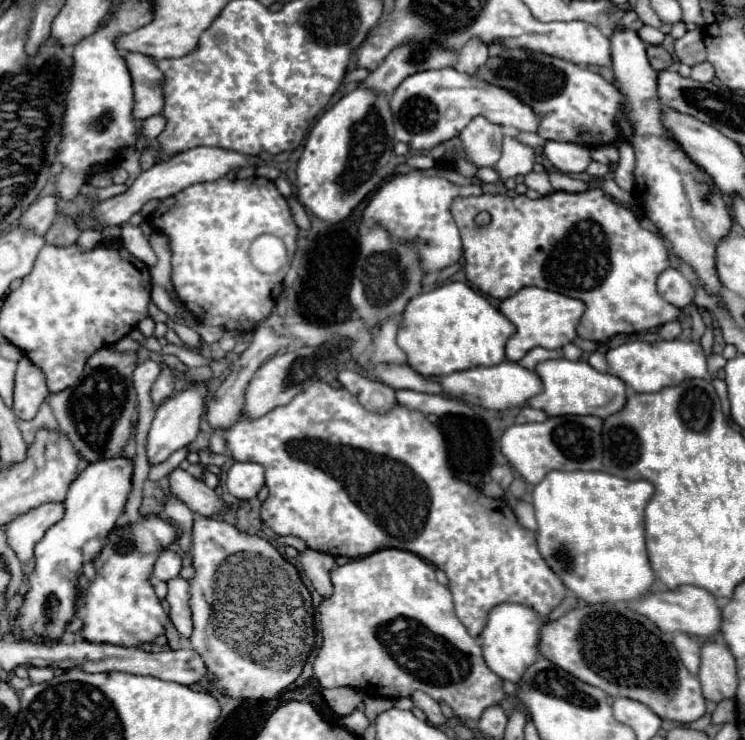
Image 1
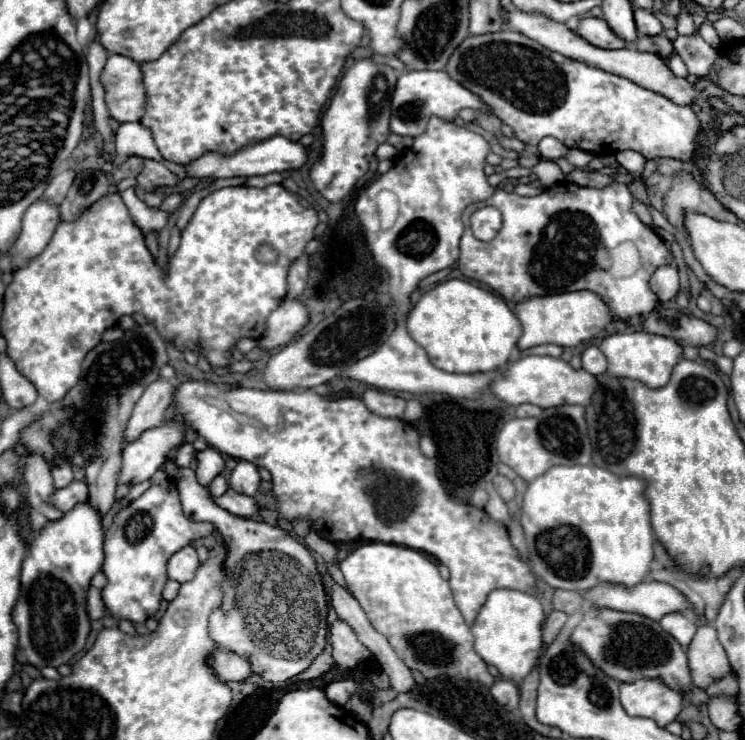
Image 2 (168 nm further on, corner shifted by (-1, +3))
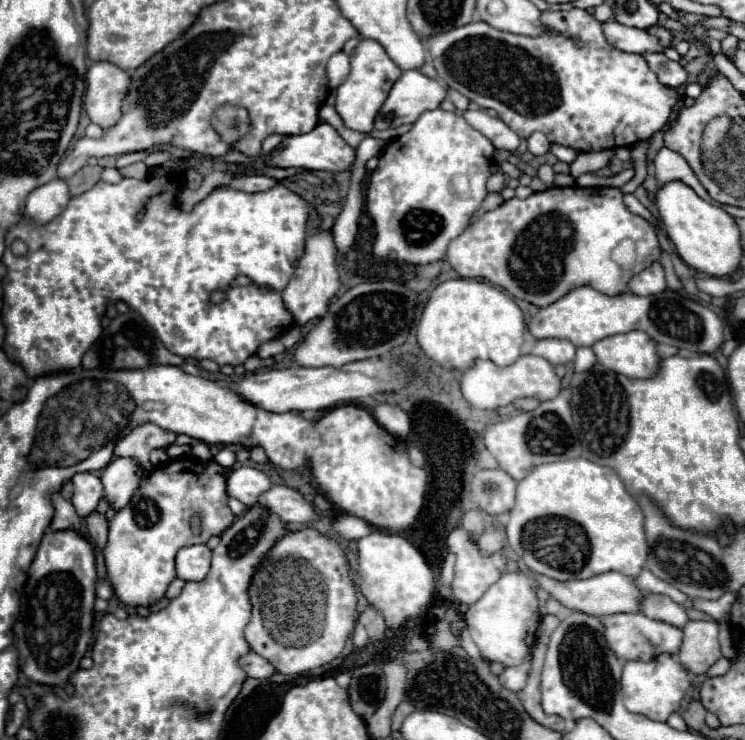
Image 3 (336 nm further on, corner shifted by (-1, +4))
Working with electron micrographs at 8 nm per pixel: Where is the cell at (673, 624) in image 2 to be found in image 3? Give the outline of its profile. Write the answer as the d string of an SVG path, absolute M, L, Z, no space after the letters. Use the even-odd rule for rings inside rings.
M645 593L645 599L641 599L641 613L651 617L651 619L659 619L659 621L667 621L675 627L683 627L689 617L687 611L673 603L667 595L649 595Z

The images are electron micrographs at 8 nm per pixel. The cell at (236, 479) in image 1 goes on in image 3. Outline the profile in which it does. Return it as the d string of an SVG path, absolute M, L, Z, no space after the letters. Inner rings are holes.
M237 467L229 473L227 493L239 499L243 505L251 507L257 503L257 495L263 495L271 487L271 479L257 467Z

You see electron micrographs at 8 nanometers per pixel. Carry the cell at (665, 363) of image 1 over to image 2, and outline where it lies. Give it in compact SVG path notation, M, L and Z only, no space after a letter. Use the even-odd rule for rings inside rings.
M619 332L611 334L601 342L601 350L607 356L609 376L625 376L629 380L641 380L649 388L661 388L669 382L669 376L683 358L683 346L677 340L669 340L667 336L657 336L649 332Z

